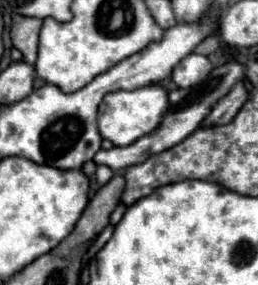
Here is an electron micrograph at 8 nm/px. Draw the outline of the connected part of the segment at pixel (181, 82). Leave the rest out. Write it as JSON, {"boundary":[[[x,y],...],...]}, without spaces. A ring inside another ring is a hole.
{"boundary":[[[191,53],[173,69],[171,77],[177,87],[189,89],[189,87],[199,85],[211,73],[211,69],[213,69],[213,65],[205,55]]]}

